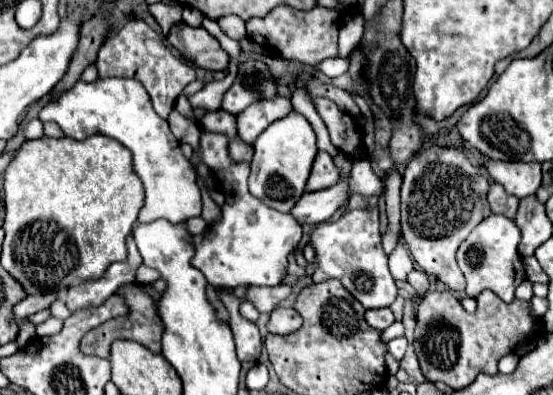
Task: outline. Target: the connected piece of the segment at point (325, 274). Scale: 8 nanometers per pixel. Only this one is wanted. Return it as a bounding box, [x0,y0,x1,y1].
[311,208,397,308]

